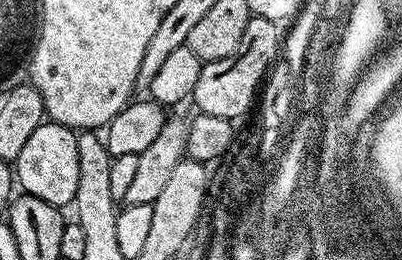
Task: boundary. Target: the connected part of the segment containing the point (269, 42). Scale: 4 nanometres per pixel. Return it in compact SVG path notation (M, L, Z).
M252 17L249 24L245 28L245 37L241 40L241 44L237 47L237 52L233 52L233 56L225 56L225 60L213 60L205 62L201 68L201 76L197 76L197 88L193 95L193 103L195 102L195 110L201 114L209 116L221 116L222 118L230 118L239 120L242 114L247 114L257 102L257 95L260 93L261 87L268 76L269 71L275 65L280 57L284 47L285 30L280 23L269 20L268 18Z

